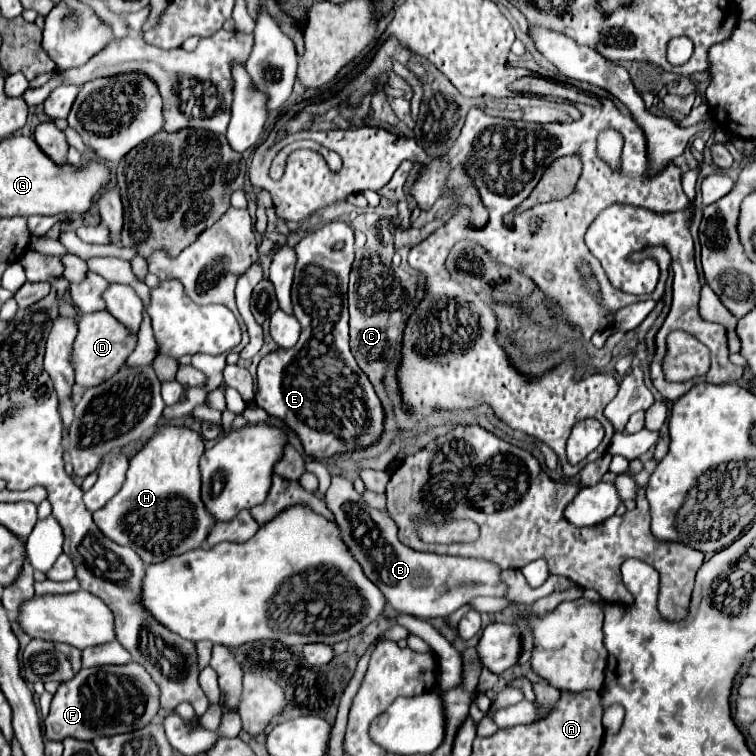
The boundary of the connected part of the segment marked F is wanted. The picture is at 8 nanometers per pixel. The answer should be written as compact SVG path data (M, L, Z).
M140 663L126 665L104 665L80 669L68 683L60 683L54 693L50 715L44 721L46 737L52 741L62 741L66 737L76 737L82 741L92 741L102 735L120 735L136 731L152 723L160 709L160 687L148 675Z

